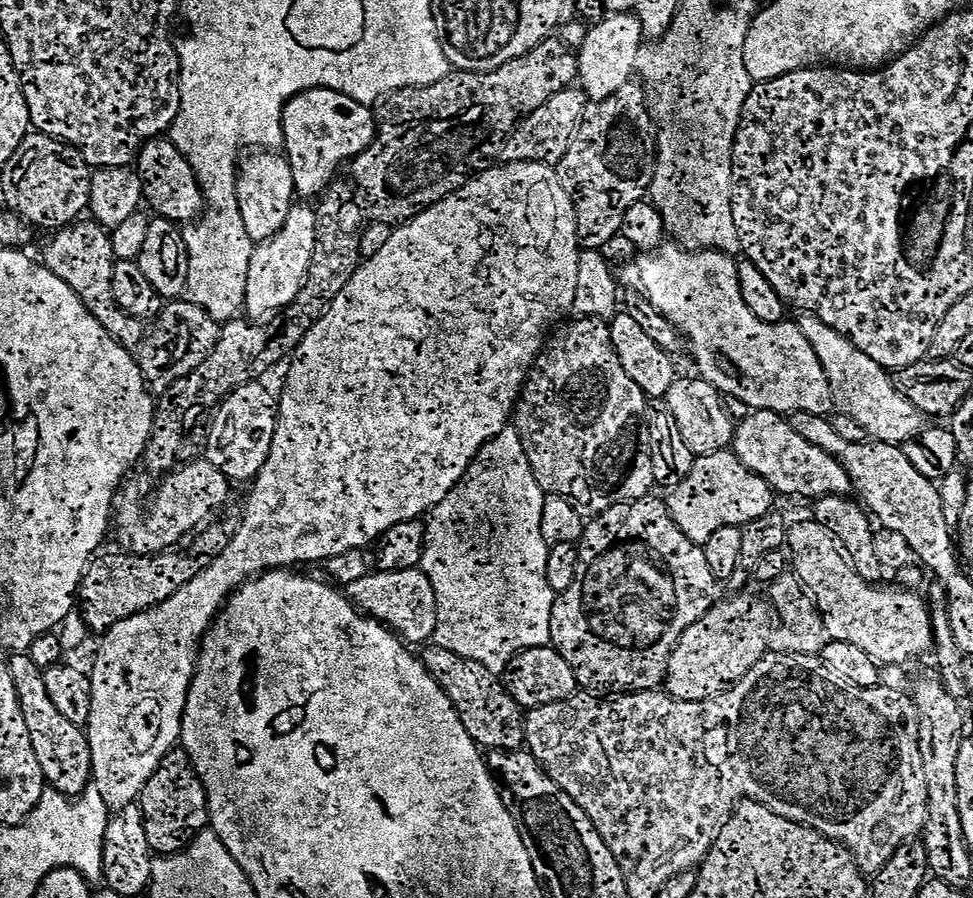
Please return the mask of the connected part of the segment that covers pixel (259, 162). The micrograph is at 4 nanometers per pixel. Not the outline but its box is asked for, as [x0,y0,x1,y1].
[236,154,297,246]

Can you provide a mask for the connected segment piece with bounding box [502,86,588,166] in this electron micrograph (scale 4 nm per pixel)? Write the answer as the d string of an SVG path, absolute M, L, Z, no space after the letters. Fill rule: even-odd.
M576 86L567 88L565 92L554 94L554 98L550 98L550 102L546 102L546 106L542 106L539 110L534 110L534 114L530 114L530 118L522 121L514 135L506 142L502 153L503 163L508 166L532 166L528 164L549 164L549 166L555 166L560 164L566 154L566 150L570 146L572 135L580 127L581 120L585 119L586 111L584 112L584 106L587 106L587 104L587 97Z

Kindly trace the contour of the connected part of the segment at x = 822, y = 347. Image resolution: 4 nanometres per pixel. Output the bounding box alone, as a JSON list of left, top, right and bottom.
[802,318,914,446]

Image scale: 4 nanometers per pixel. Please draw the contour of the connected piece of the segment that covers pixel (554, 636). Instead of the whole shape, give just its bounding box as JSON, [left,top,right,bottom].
[550,502,718,698]

